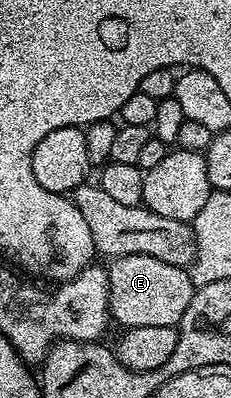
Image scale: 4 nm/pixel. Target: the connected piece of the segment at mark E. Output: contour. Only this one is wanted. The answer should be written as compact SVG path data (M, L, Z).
M149 255L116 257L110 262L107 274L112 318L129 329L178 326L197 288L184 266L161 263L161 259L153 259Z

